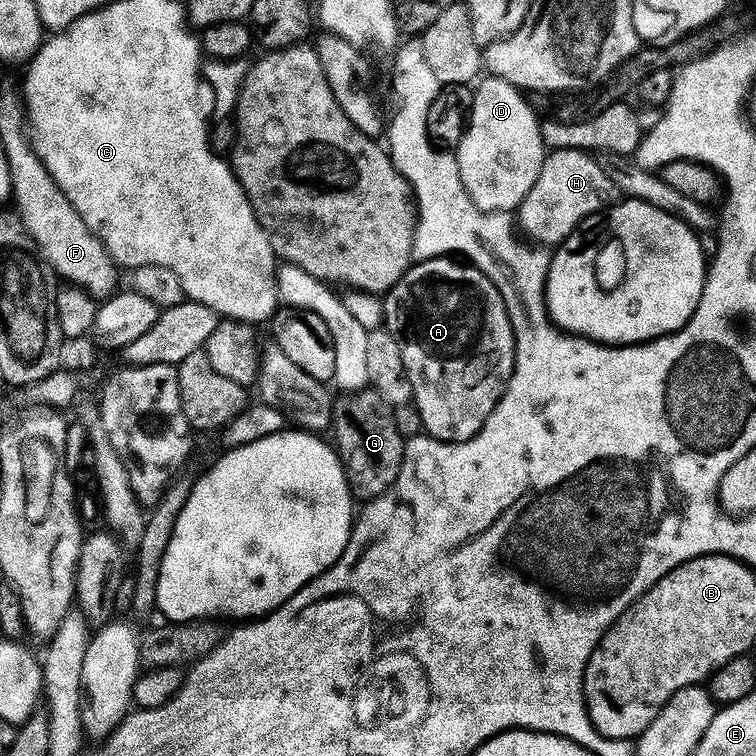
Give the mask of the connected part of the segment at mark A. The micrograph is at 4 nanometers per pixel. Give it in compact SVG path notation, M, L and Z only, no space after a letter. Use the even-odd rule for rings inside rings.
M439 256L438 258L422 259L412 263L406 270L406 274L402 274L402 278L398 278L396 285L386 293L382 303L382 324L390 334L394 334L394 342L398 342L398 350L402 350L402 366L406 366L406 374L410 378L412 403L415 404L418 414L422 418L423 431L436 440L447 440L449 442L469 440L474 434L478 434L478 430L482 430L486 418L494 410L494 406L500 401L500 395L504 393L504 388L508 385L508 379L514 366L514 354L516 353L516 329L511 326L506 302L503 301L502 294L499 293L497 286L494 286L494 282L490 282L490 278L486 278L486 274L482 274L482 270L478 270L475 264L461 262L456 258Z

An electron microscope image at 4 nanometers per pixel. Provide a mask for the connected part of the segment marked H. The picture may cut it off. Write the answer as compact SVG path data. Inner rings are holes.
M557 147L553 150L545 155L534 186L516 210L519 229L542 246L559 245L587 216L597 215L618 200L618 191L602 174L595 155L578 149Z

